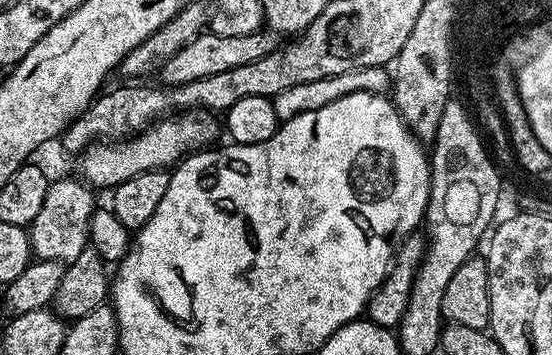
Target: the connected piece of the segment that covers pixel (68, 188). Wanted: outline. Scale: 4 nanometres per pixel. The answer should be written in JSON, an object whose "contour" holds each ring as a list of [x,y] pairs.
{"contour":[[[75,179],[48,182],[45,201],[41,201],[41,209],[37,209],[37,217],[33,217],[29,228],[31,254],[36,260],[48,259],[66,265],[81,257],[89,245],[87,230],[91,215],[97,210],[97,203],[91,196],[92,188],[86,182]]]}

